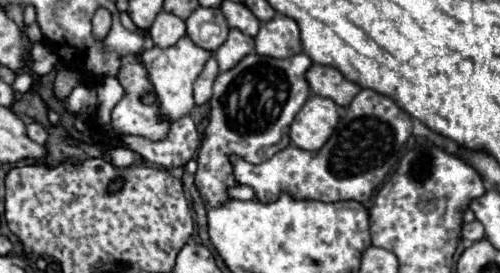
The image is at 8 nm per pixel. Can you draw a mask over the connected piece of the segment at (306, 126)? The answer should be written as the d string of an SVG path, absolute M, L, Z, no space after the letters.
M311 96L297 112L291 124L289 138L297 148L317 152L317 148L321 148L333 134L337 122L337 104L323 96Z

